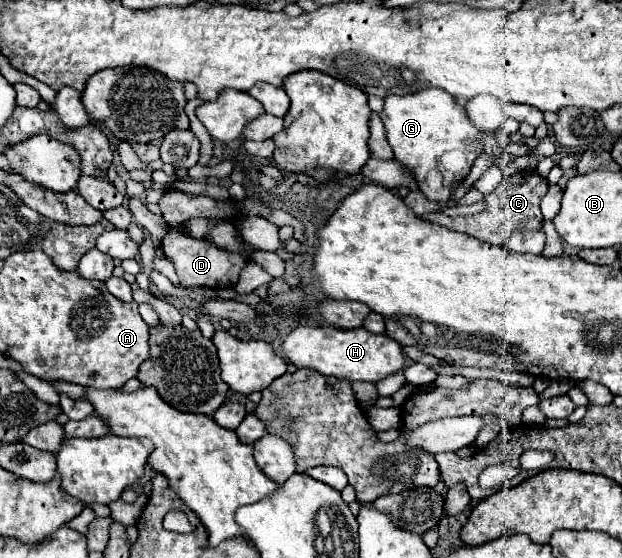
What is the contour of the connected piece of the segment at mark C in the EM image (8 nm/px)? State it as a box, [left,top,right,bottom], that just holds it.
[422,170,548,246]

